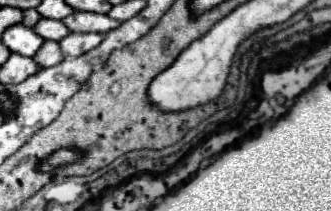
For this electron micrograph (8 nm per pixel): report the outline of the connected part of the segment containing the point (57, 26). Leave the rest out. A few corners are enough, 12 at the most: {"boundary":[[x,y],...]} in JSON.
{"boundary":[[39,19],[33,31],[39,37],[61,41],[69,29],[55,19]]}

